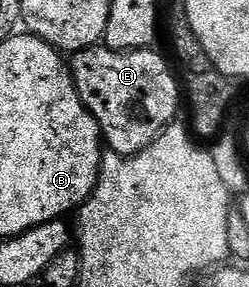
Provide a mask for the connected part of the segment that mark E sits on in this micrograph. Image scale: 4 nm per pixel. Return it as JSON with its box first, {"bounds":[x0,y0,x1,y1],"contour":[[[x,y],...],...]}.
{"bounds":[71,45,183,155],"contour":[[[104,45],[89,47],[72,56],[71,70],[83,105],[101,126],[104,146],[117,155],[138,155],[151,146],[176,120],[177,106],[183,103],[182,88],[177,88],[168,61],[157,49],[112,51]]]}

